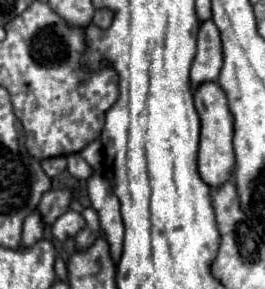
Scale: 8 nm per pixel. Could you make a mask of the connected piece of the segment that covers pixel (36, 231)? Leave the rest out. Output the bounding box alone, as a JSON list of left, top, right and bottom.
[22,212,44,246]

